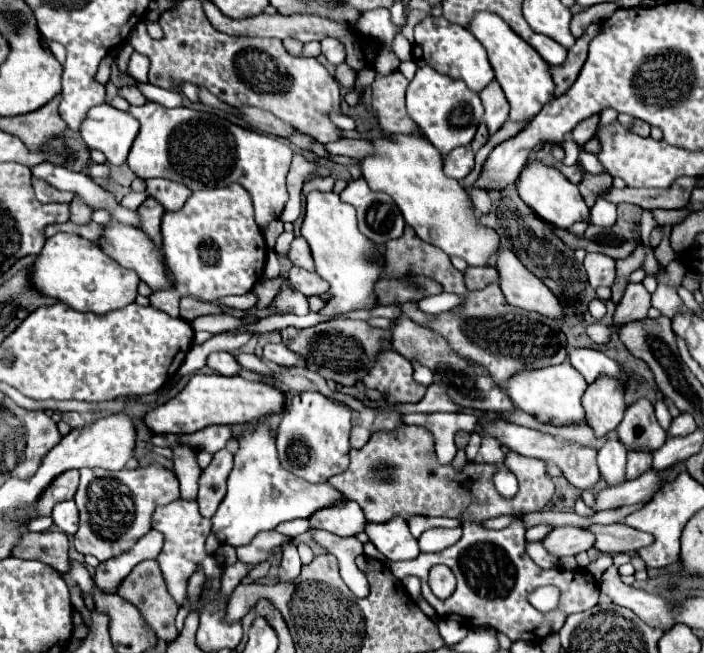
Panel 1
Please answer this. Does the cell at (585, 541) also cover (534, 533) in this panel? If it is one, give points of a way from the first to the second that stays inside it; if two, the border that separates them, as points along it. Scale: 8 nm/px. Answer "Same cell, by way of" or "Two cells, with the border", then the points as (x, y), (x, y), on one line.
Two cells, with the border (543, 541), (554, 529)

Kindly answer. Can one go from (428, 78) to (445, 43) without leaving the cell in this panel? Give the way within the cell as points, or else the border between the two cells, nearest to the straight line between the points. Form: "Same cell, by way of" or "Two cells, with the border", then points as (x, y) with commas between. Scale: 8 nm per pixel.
Two cells, with the border (418, 68), (430, 66), (439, 74), (444, 74), (451, 78), (451, 80), (462, 80), (469, 90), (479, 94)

